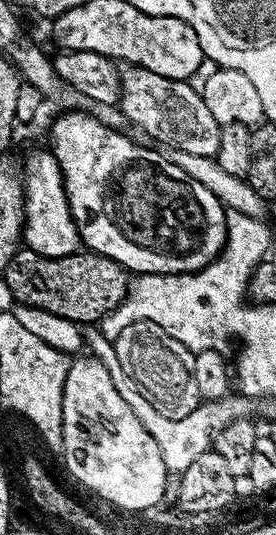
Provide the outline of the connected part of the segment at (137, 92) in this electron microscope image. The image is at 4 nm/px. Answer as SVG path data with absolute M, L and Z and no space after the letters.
M124 64L120 71L119 109L132 128L144 133L149 141L172 148L173 153L185 152L199 156L215 157L220 137L220 123L210 114L203 95L192 90L187 80L162 78L154 70L137 68L134 64Z

